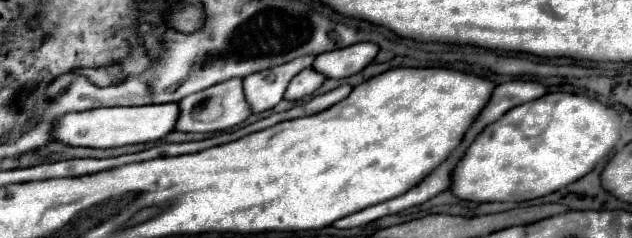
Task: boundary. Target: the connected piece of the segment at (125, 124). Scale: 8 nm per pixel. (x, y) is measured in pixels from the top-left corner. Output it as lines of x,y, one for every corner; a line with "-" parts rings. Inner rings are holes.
178,103
166,105
142,105
142,107
112,107
112,109
90,109
84,113
68,113
56,121
54,137
66,145
78,147
120,147
134,143
152,143
174,131
180,115

